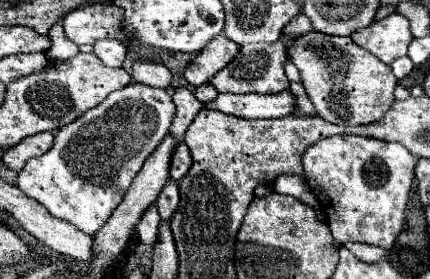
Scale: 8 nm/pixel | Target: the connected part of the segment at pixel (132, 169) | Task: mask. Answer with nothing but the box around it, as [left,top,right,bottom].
[17,83,175,235]

